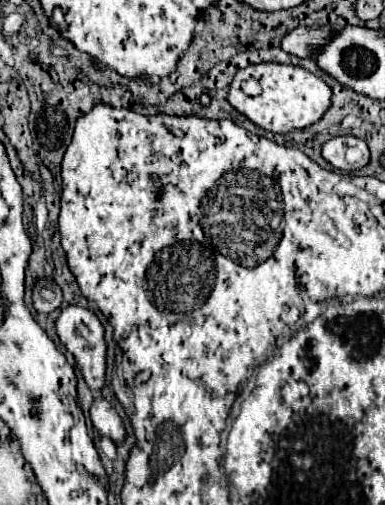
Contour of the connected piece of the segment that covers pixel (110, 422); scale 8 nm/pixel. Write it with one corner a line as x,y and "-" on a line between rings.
95,397
91,409
91,423
93,427
97,429
97,433
101,437
109,437
113,443
123,443
123,439
127,437
127,431
125,431
125,425
119,417
119,413
113,409
113,405
105,399
105,397

